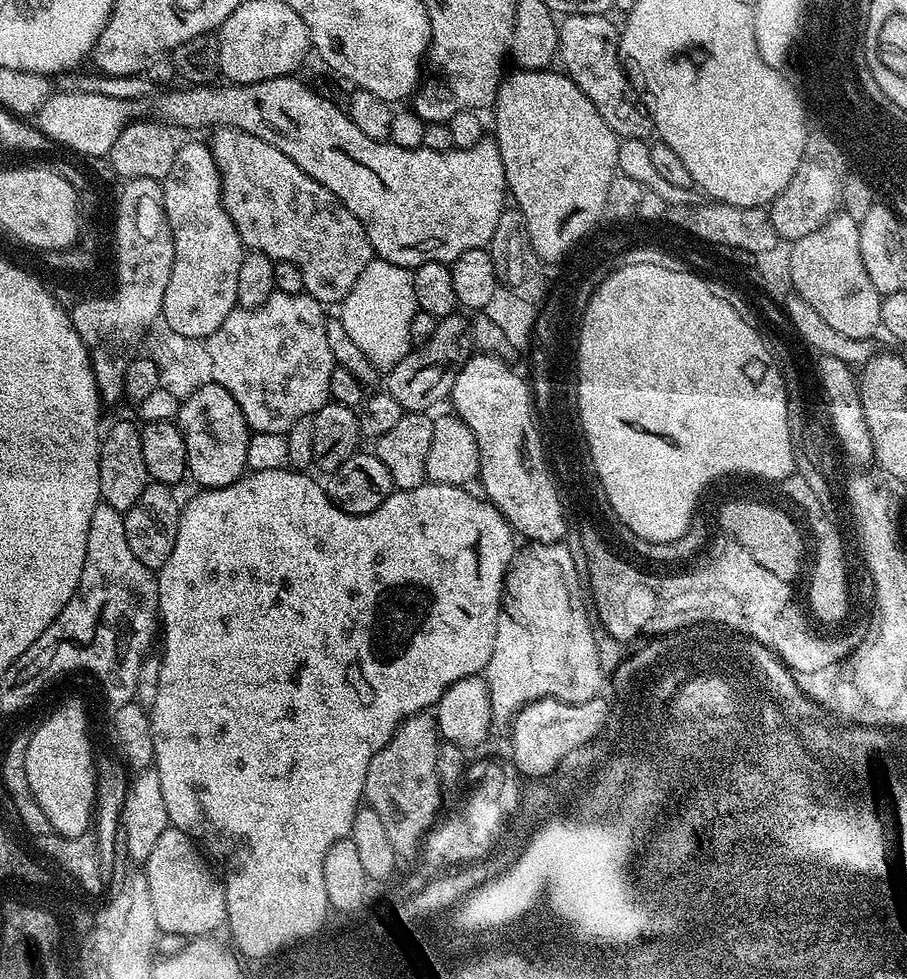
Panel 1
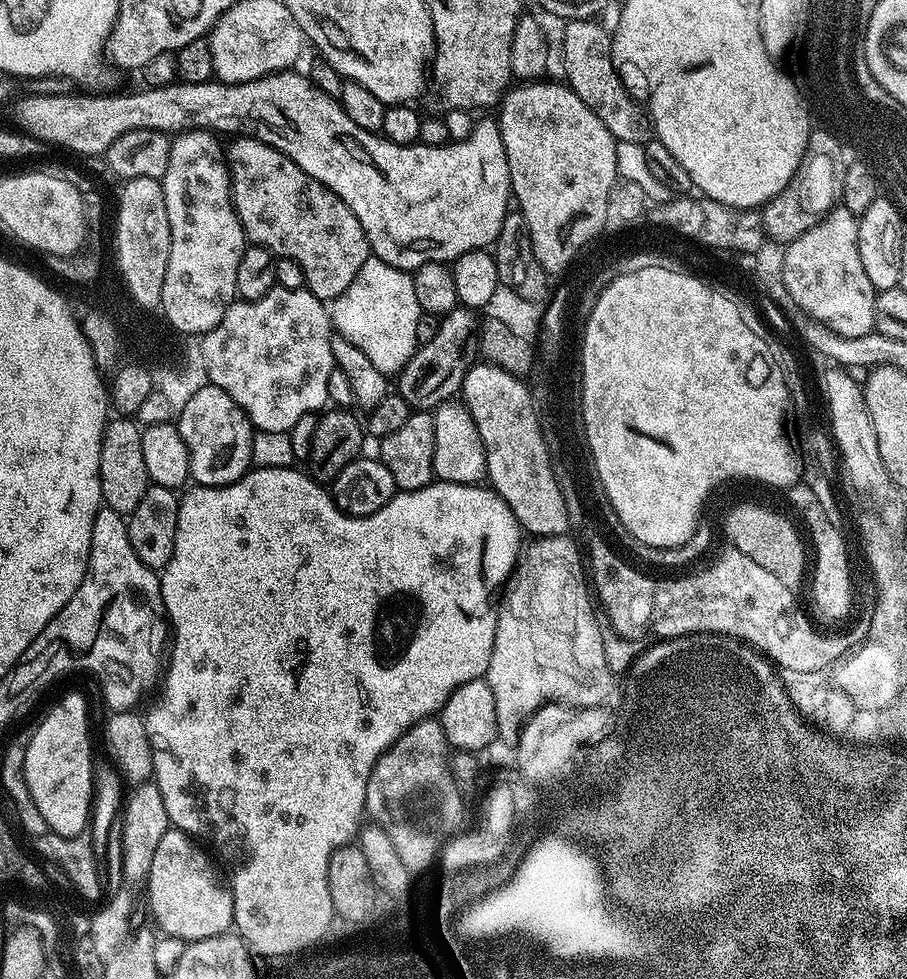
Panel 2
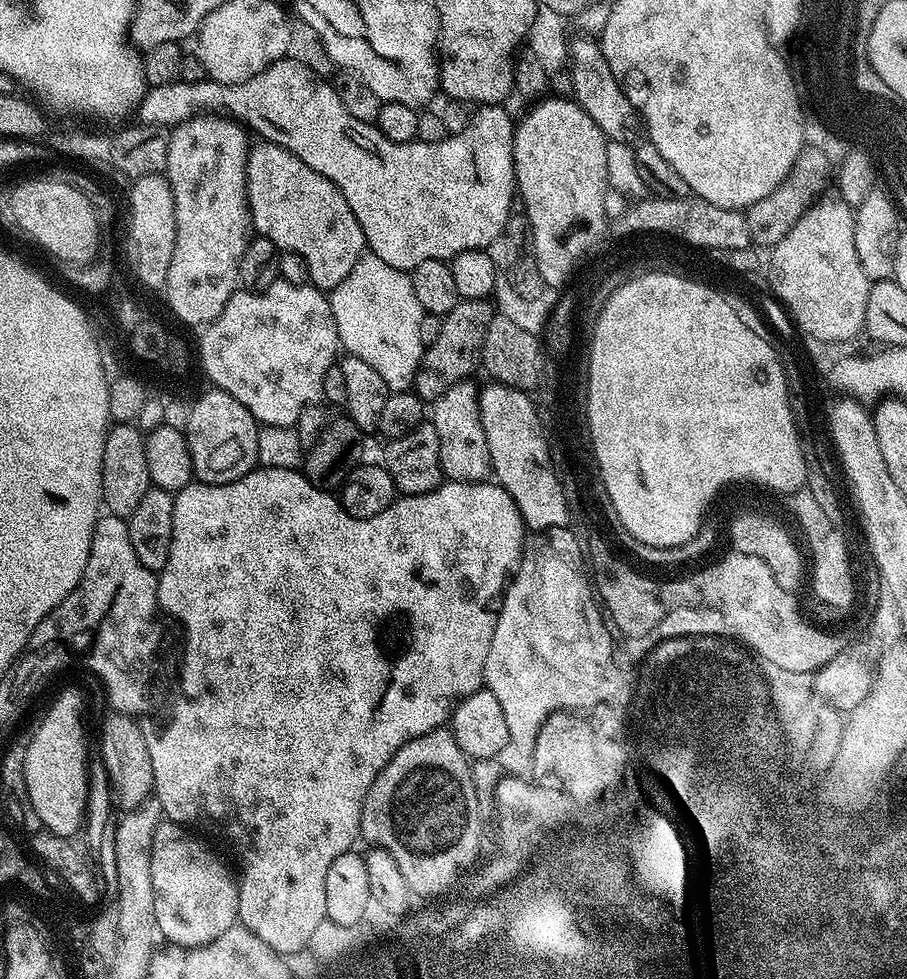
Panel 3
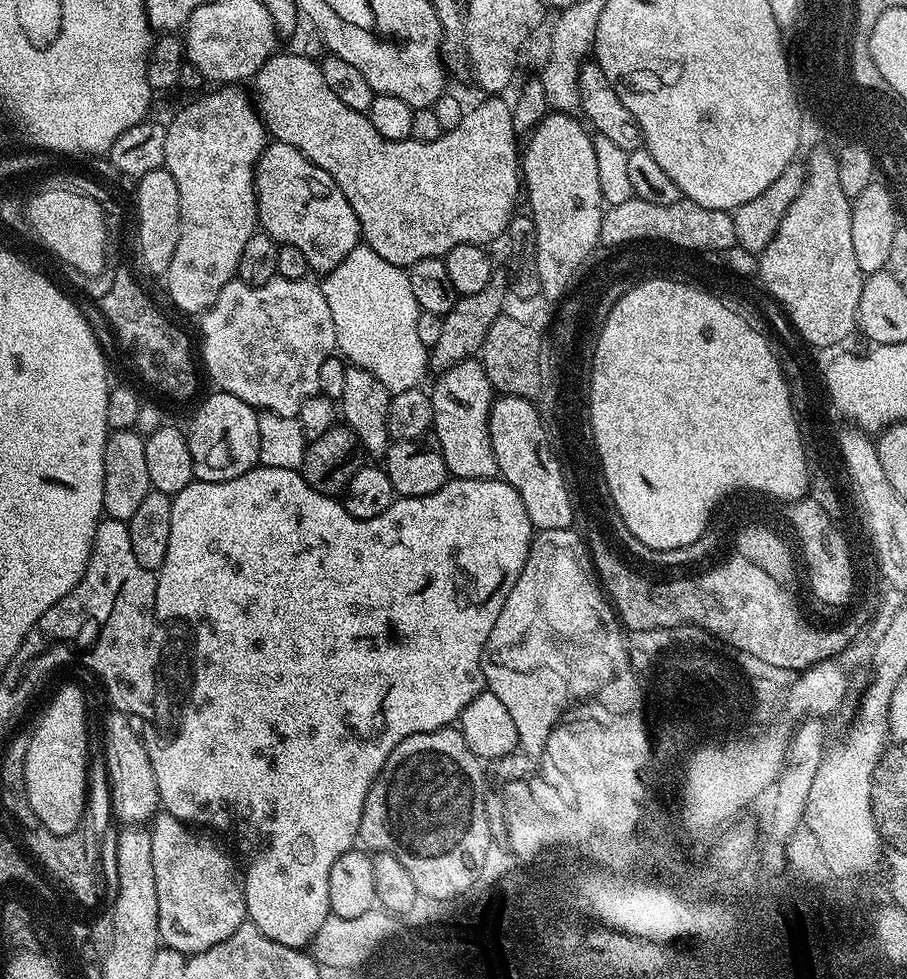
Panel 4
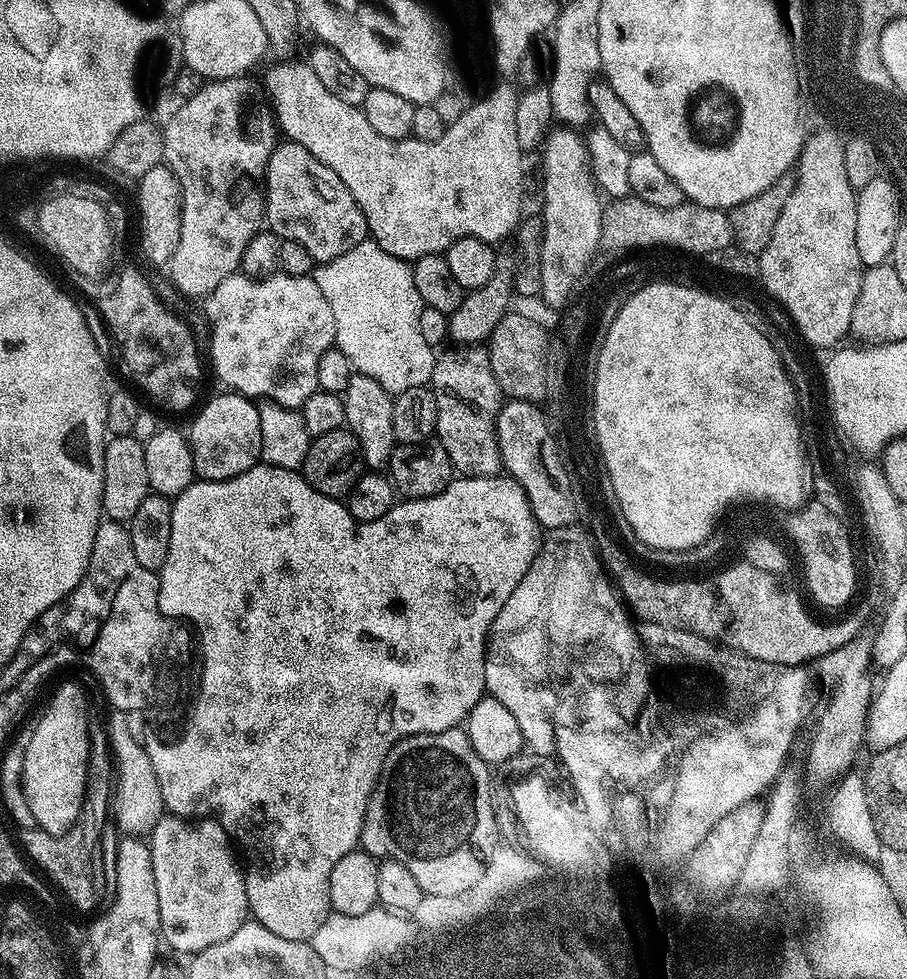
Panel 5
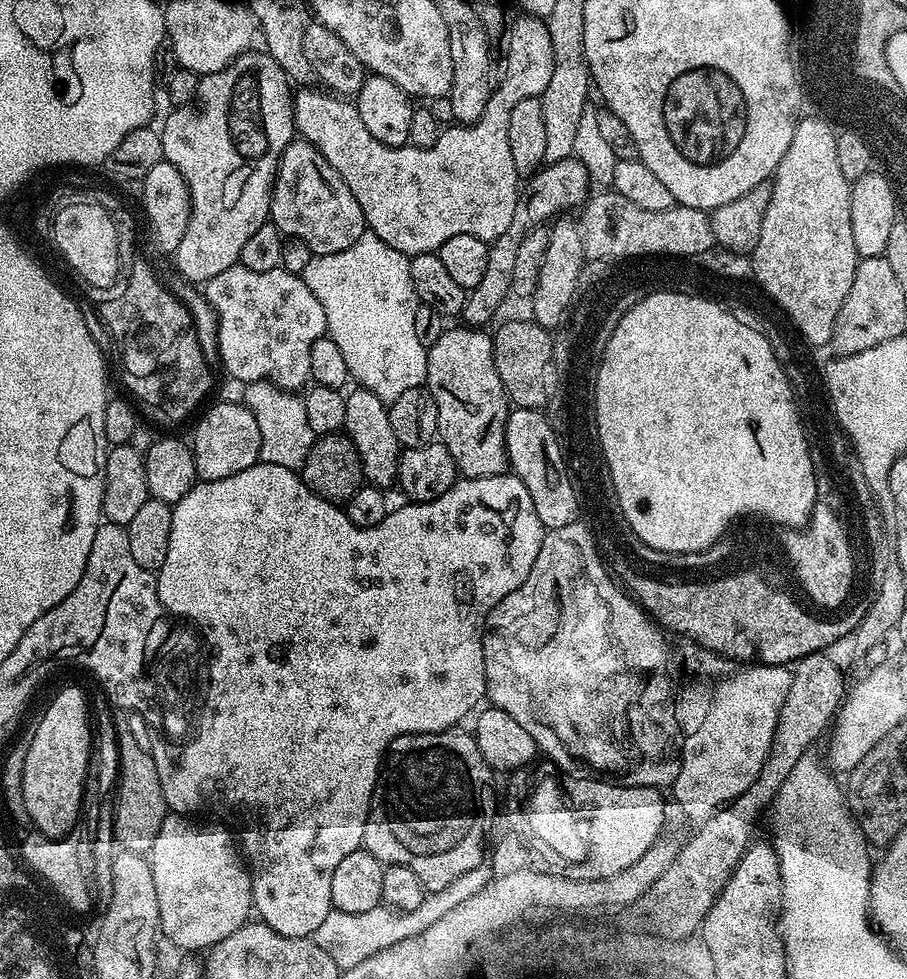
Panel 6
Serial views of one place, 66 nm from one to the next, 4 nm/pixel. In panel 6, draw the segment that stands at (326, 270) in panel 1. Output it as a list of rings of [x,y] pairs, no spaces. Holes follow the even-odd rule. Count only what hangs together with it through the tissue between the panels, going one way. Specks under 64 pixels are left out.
[[[303,138],[291,140],[282,154],[276,181],[272,184],[270,220],[284,236],[302,238],[313,256],[338,254],[338,250],[354,246],[366,230],[362,206],[350,194],[350,186],[346,186],[338,170],[322,158],[315,146]]]

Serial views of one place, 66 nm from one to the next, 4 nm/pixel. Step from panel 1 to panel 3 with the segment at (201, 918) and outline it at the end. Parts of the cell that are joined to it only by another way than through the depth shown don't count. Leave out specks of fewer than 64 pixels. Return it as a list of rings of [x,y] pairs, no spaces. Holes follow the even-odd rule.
[[[162,822],[158,830],[154,830],[154,846],[150,858],[150,878],[154,878],[154,918],[155,931],[164,935],[163,939],[170,944],[177,944],[185,950],[202,948],[205,944],[214,942],[226,930],[230,930],[237,923],[238,910],[238,880],[235,875],[228,873],[228,868],[207,848],[199,844],[193,833],[187,827]]]

